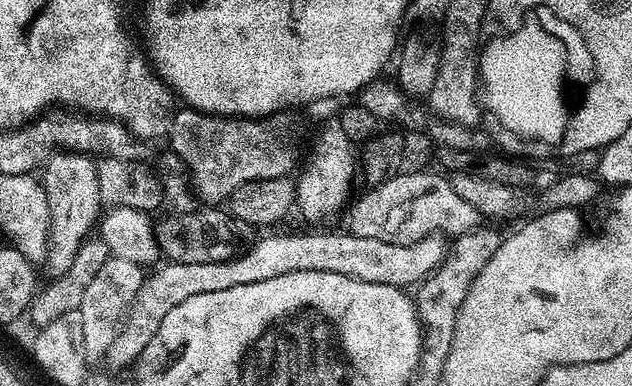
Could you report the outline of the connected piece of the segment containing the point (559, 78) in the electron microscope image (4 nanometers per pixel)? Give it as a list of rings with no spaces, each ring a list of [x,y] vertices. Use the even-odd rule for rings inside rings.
[[[528,20],[519,29],[499,36],[500,38],[483,47],[480,56],[480,84],[483,96],[490,100],[489,113],[498,124],[506,122],[515,132],[540,136],[547,146],[557,145],[565,134],[570,117],[570,106],[568,110],[564,96],[564,86],[566,87],[564,45],[535,20]]]

